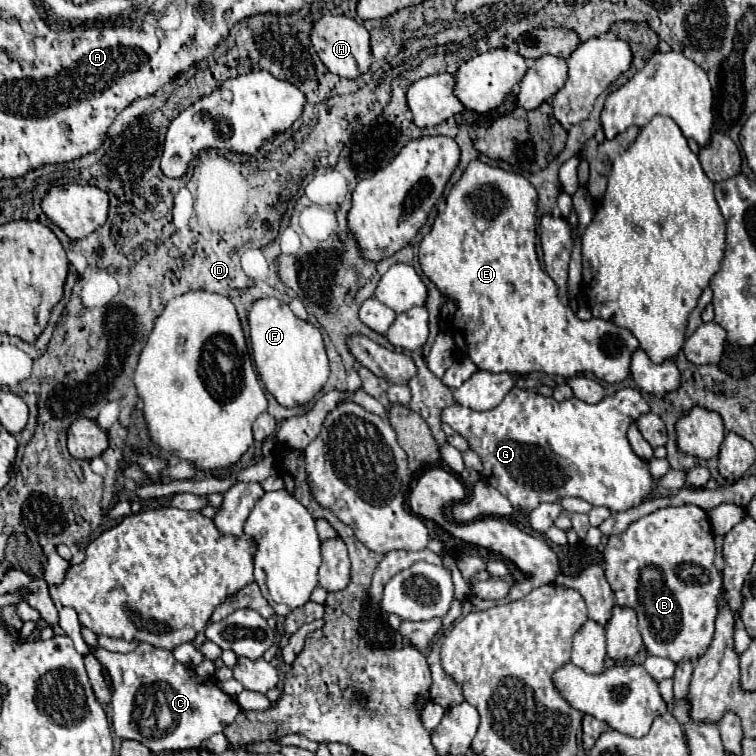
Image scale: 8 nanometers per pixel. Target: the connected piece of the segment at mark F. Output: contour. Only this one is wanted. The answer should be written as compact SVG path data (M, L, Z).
M276 298L256 300L248 314L248 326L254 350L254 364L266 390L284 408L296 408L312 402L312 398L322 390L330 374L320 330L310 322L296 318L288 304Z

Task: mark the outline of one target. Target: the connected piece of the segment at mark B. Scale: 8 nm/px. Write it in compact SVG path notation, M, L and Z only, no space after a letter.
M698 506L660 508L636 522L622 534L610 536L604 548L606 578L616 594L616 604L632 608L638 616L638 628L648 654L678 662L696 662L710 646L714 636L714 620L718 616L718 600L722 596L722 574L714 566L716 546L710 520Z

